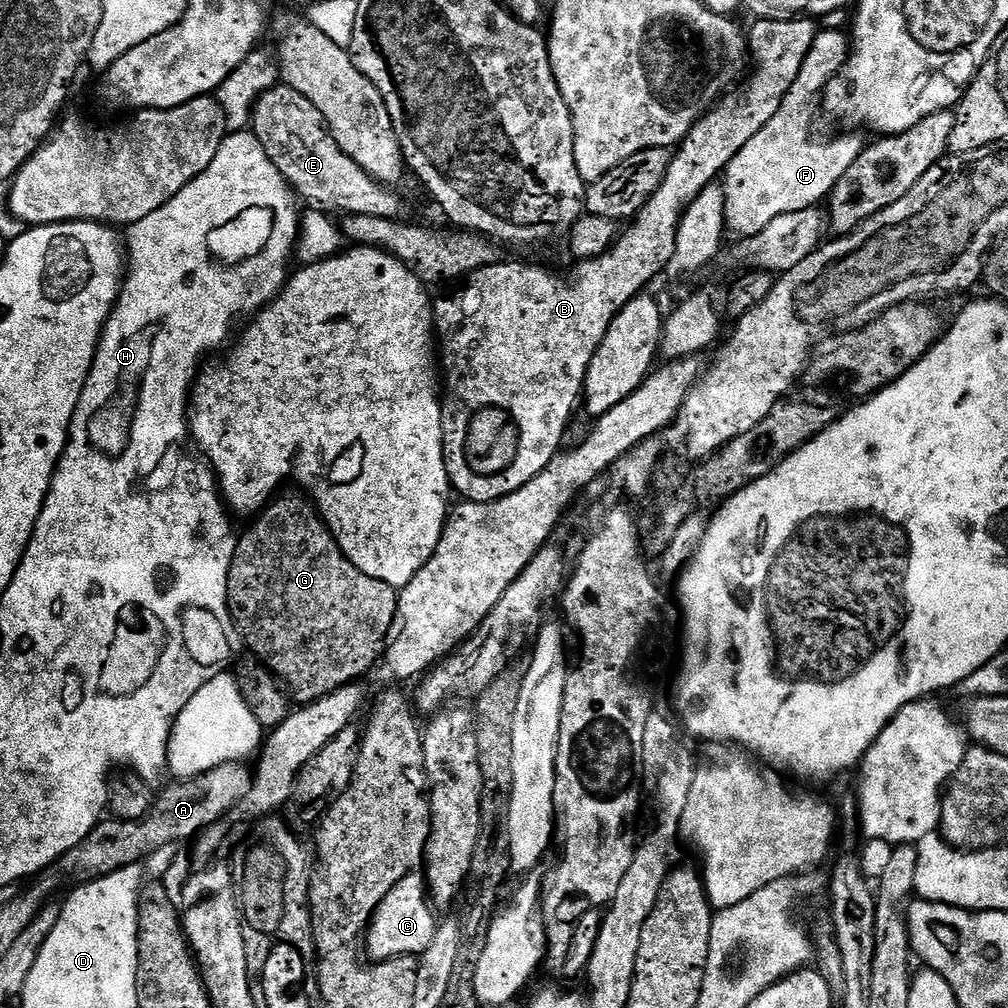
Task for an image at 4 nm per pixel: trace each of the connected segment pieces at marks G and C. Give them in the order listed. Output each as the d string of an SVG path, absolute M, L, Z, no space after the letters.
M300 495L301 497L283 496L273 499L268 507L263 509L253 519L257 520L249 526L248 533L244 537L241 535L237 539L234 558L230 562L230 570L228 571L227 615L230 620L232 616L233 621L231 620L231 623L234 628L234 623L236 623L236 628L240 631L241 638L248 643L249 650L257 656L253 657L280 681L297 705L303 706L305 704L313 704L316 700L323 698L323 696L329 696L331 692L338 690L344 684L359 681L361 679L359 676L363 672L371 673L373 671L374 665L381 659L382 653L389 643L390 633L396 623L398 592L397 589L391 588L386 582L375 580L366 574L362 574L362 570L358 570L348 561L347 556L340 549L340 545L337 544L336 537L328 531L328 525L324 523L320 513L316 511L316 506L311 499L305 498L303 495Z
M409 873L406 878L383 899L379 907L376 908L375 914L372 916L364 936L364 943L366 942L366 948L364 944L364 952L365 955L367 952L369 956L367 959L373 963L378 963L398 956L417 957L424 953L426 947L430 946L434 940L434 934L436 933L438 920L437 917L434 918L434 915L436 915L435 911L427 899L427 881L424 879L423 873Z

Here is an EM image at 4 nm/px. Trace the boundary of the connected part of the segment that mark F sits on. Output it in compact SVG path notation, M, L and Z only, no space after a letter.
M820 30L814 38L814 46L810 46L810 54L802 62L802 70L798 70L798 78L794 78L794 86L782 98L782 106L778 106L778 114L738 150L727 168L722 173L722 187L726 198L726 210L724 211L724 223L729 233L737 232L740 238L757 236L778 214L794 214L794 210L806 210L815 208L825 198L831 196L834 186L854 166L858 154L863 152L866 144L856 136L840 136L837 140L815 140L812 137L812 111L816 108L816 99L820 91L835 78L841 75L842 69L847 65L850 51L849 39L840 30Z

